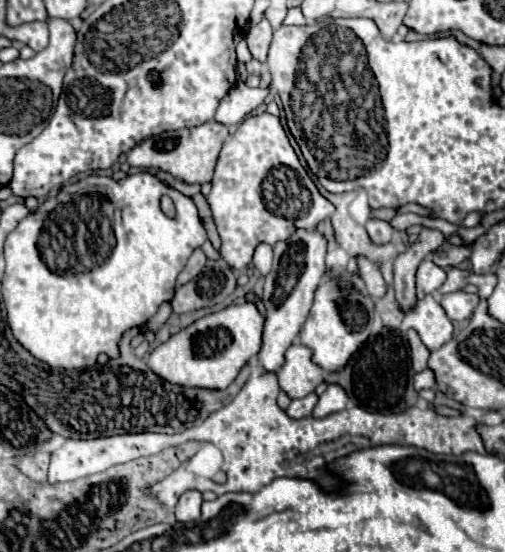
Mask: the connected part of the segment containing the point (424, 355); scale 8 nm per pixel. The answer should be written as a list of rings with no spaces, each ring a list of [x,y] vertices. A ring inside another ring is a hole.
[[[412,329],[406,333],[408,335],[408,341],[410,341],[410,349],[412,349],[412,365],[416,371],[422,371],[426,369],[426,363],[428,363],[428,355],[430,351],[422,345],[418,333],[414,333]]]

